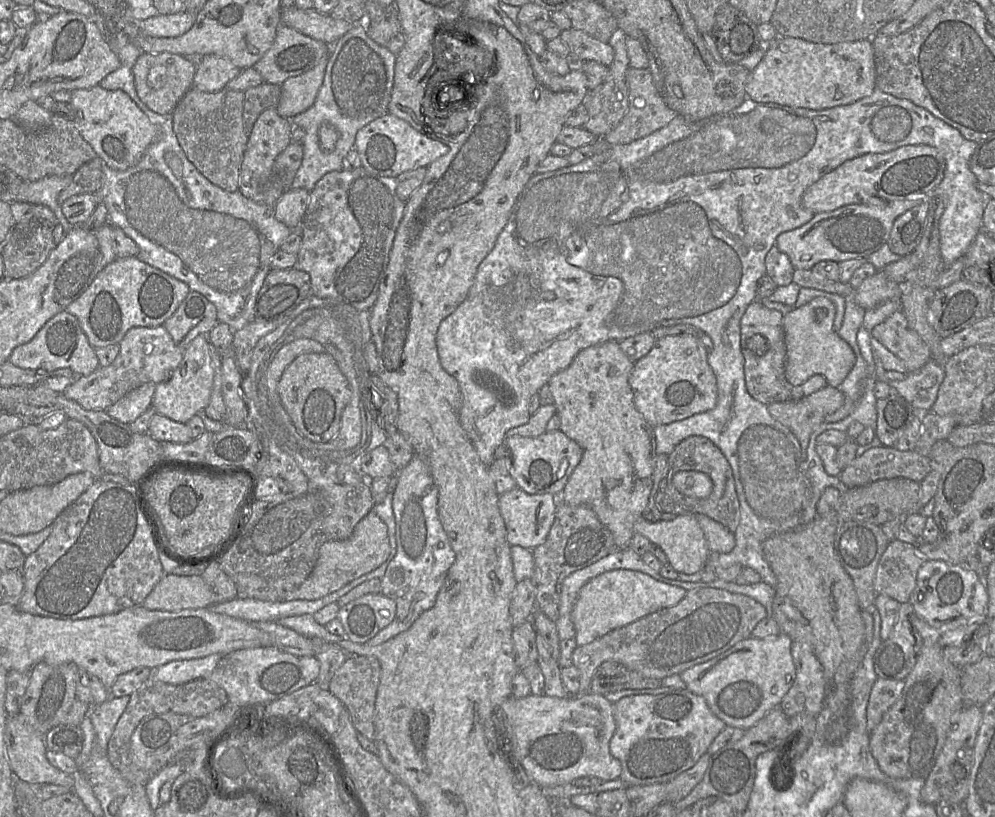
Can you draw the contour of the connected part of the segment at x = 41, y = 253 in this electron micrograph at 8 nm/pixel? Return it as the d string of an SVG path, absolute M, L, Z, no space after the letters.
M37 220L39 225L29 236L17 237L15 229L2 244L4 278L19 279L35 272L56 247L53 239L54 222Z

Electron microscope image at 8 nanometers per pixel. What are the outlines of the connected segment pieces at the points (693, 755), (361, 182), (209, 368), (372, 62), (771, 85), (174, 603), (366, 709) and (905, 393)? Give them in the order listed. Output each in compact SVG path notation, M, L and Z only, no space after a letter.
M686 688L658 695L634 695L613 703L616 729L609 742L611 755L621 763L620 778L628 786L667 783L691 768L705 754L715 737L726 727L708 707L702 696Z
M363 167L325 174L310 191L309 203L300 223L301 247L297 267L310 275L312 294L347 303L358 310L371 311L387 269L396 231L402 220L405 202L397 195L396 177L373 174Z
M207 334L195 337L184 349L183 358L172 376L156 384L152 401L156 412L174 421L187 423L194 415L204 411L210 401L215 374L209 344Z
M342 36L334 43L334 53L332 92L343 112L351 117L362 117L374 110L381 110L380 102L387 90L386 71L381 57L356 36L346 44Z
M776 36L763 58L749 74L746 97L788 107L824 110L852 104L869 96L876 87L875 57L871 40L836 44Z
M166 573L142 605L149 610L179 611L213 607L216 595L201 576Z
M348 655L329 683L323 686L327 687L349 711L357 732L370 741L375 740L374 712L380 676L381 664L378 658L367 655Z
M931 358L921 369L906 373L904 380L892 381L889 386L894 387L914 409L927 413L936 401L943 379L943 363Z

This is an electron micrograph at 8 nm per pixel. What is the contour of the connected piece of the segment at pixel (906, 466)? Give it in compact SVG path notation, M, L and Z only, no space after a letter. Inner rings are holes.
M878 446L857 456L838 475L845 488L860 487L877 480L906 478L921 482L932 470L929 456L915 450L900 451L895 447Z

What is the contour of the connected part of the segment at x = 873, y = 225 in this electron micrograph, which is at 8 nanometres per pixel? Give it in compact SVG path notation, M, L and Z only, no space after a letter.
M928 197L897 200L885 206L851 204L829 212L816 213L806 224L781 233L775 246L785 253L795 269L809 270L821 261L842 262L867 258L887 243L895 219L907 210L921 204Z

